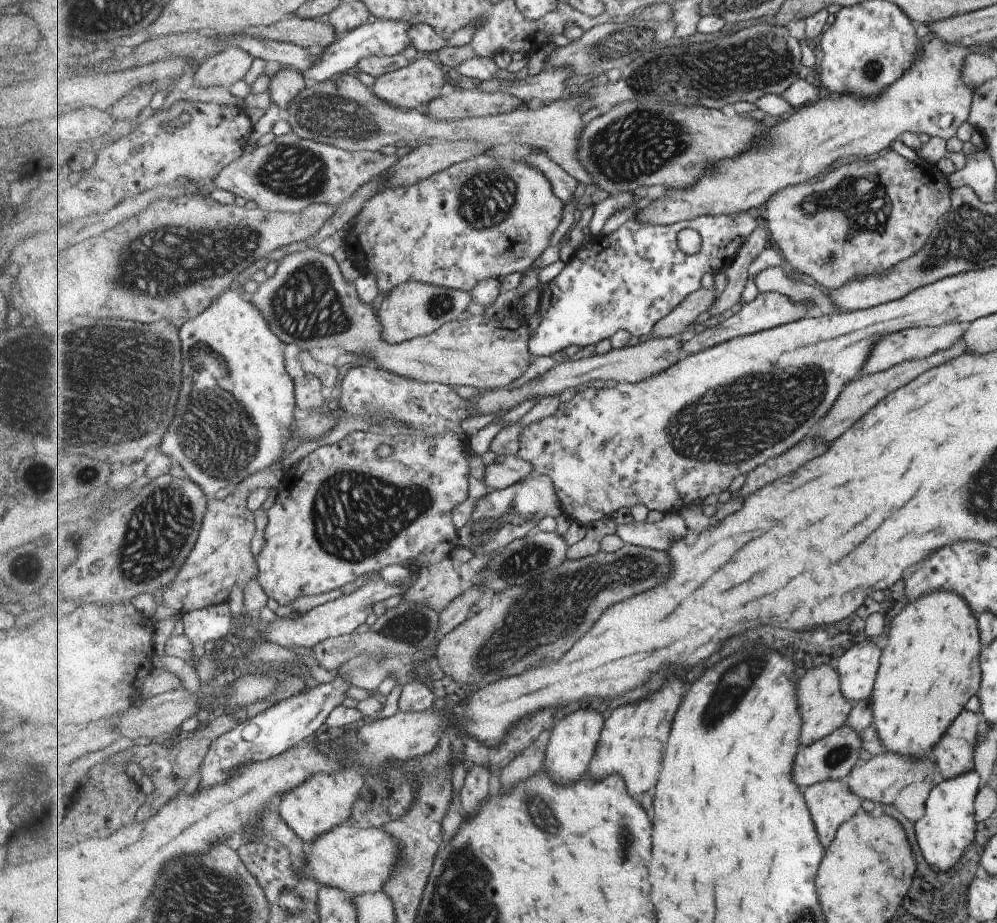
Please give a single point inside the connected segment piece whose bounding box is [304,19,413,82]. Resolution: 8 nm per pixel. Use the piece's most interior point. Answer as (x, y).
(384, 37)

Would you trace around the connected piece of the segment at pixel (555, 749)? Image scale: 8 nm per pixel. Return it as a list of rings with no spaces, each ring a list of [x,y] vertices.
[[[579,710],[575,714],[569,714],[555,726],[545,762],[545,771],[552,776],[554,781],[574,783],[587,775],[605,726],[606,720],[597,710]]]

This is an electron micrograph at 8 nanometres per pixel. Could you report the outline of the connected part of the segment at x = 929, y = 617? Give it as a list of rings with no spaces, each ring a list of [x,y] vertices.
[[[937,590],[937,592],[929,592],[929,594],[923,594],[921,598],[913,600],[913,602],[907,602],[901,610],[895,608],[897,614],[891,614],[889,612],[889,619],[886,623],[886,630],[884,635],[887,637],[887,644],[883,646],[883,650],[880,650],[880,662],[875,674],[875,679],[872,685],[870,697],[868,698],[869,704],[871,705],[871,726],[877,734],[877,738],[881,740],[881,746],[886,752],[893,752],[893,754],[901,754],[901,756],[907,756],[911,760],[917,760],[917,758],[928,758],[931,757],[931,750],[933,746],[937,744],[937,740],[943,736],[943,732],[947,732],[947,726],[953,722],[955,716],[964,709],[965,704],[969,701],[971,696],[975,696],[978,692],[980,682],[980,644],[979,636],[977,632],[976,616],[971,614],[967,602],[953,594],[953,592],[943,592],[943,590]]]

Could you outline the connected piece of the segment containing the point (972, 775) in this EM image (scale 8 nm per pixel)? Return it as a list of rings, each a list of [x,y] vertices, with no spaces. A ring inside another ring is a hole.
[[[963,772],[949,780],[936,779],[927,794],[923,816],[915,822],[917,846],[927,864],[947,870],[953,866],[963,852],[973,843],[976,821],[973,814],[973,800],[979,786],[977,772]]]

